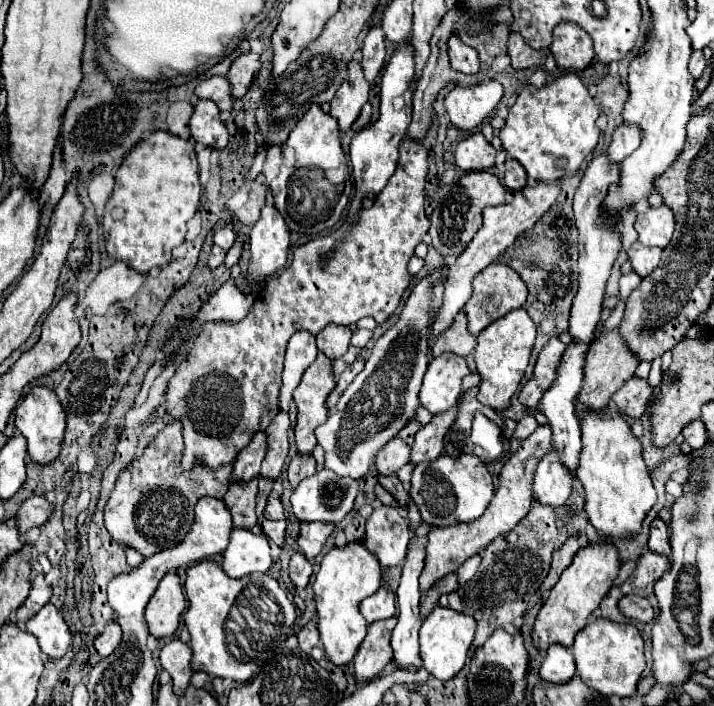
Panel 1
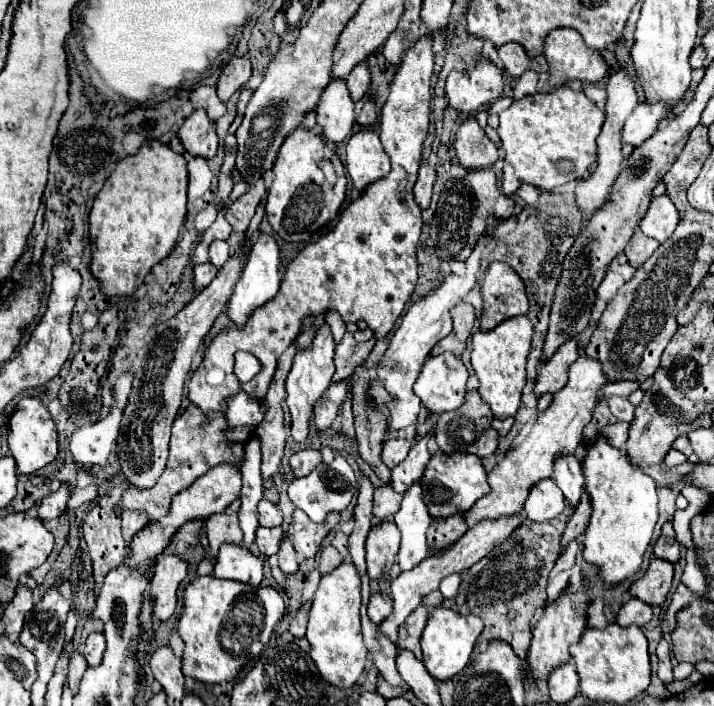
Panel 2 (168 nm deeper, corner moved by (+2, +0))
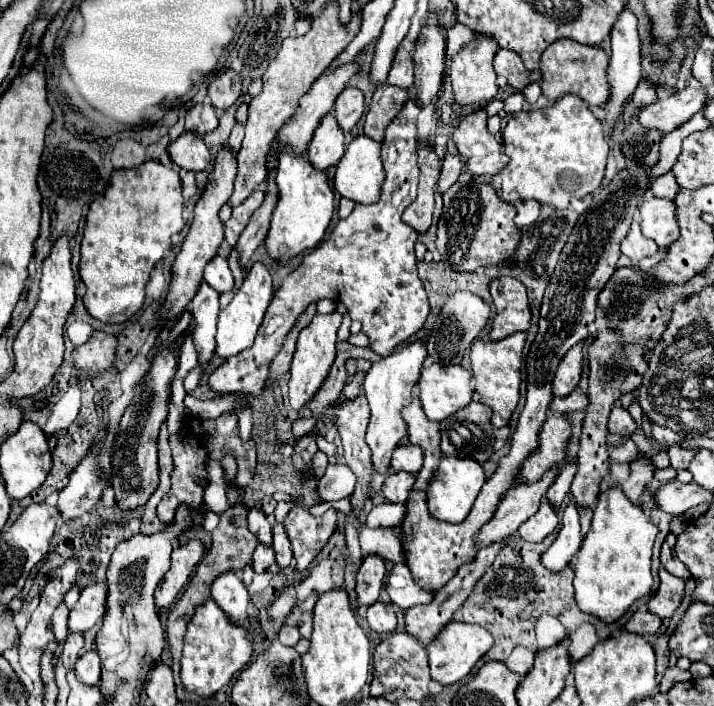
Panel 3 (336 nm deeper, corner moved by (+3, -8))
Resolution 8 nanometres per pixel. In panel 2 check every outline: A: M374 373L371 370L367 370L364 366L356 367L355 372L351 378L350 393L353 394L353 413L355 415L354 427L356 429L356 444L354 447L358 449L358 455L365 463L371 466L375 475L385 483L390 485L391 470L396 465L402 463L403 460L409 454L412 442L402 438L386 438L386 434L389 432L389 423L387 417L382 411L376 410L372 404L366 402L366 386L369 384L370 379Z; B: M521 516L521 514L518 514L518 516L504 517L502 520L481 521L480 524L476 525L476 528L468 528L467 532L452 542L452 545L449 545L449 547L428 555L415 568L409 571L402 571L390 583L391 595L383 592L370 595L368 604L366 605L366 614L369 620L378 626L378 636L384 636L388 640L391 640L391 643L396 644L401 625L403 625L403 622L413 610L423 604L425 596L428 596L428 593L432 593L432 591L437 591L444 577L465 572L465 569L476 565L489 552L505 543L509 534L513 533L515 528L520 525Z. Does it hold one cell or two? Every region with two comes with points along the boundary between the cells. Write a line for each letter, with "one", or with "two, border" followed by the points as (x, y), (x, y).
A: two, border (386, 438), (380, 450), (380, 460), (390, 470)
B: two, border (391, 595), (391, 611), (378, 626)

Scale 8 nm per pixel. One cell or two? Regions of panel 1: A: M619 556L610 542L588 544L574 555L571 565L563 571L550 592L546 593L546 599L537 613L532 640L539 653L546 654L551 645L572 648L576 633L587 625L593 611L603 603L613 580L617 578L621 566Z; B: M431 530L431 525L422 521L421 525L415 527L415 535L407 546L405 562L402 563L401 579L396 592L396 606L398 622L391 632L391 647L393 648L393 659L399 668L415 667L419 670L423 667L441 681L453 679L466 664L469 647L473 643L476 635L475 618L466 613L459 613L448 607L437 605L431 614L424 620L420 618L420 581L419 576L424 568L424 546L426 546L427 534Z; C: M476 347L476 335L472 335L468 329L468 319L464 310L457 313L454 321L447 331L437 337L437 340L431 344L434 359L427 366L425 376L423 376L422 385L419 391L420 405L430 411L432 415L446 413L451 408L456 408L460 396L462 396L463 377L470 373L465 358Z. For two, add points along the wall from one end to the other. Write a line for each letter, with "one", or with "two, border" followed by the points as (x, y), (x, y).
A: one
B: two, border (423, 620), (417, 632), (419, 656), (422, 666)
C: two, border (434, 357), (442, 352), (450, 351), (459, 354), (463, 358)

